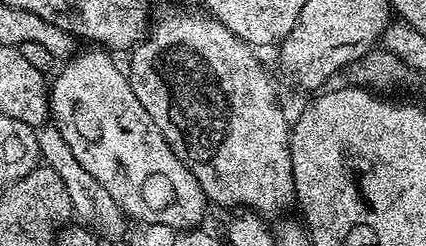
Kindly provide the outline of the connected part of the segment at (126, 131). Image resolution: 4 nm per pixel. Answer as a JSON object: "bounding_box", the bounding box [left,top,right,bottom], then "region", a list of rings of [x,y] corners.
{"bounding_box":[51,47,207,229],"region":[[[97,47],[90,49],[93,49],[90,53],[78,52],[68,62],[70,65],[58,75],[57,82],[52,82],[51,113],[55,118],[55,128],[61,132],[63,139],[67,139],[67,147],[71,147],[75,159],[79,159],[84,169],[91,171],[91,175],[95,175],[95,179],[99,179],[99,183],[111,191],[111,199],[115,199],[126,214],[138,213],[141,217],[149,217],[145,219],[150,222],[173,225],[177,229],[200,226],[204,222],[201,220],[205,217],[207,206],[201,184],[185,162],[175,155],[159,127],[155,127],[155,119],[143,111],[143,103],[135,99],[135,91],[131,91],[126,70],[122,66],[120,69],[109,58],[112,56],[108,52]]]}

